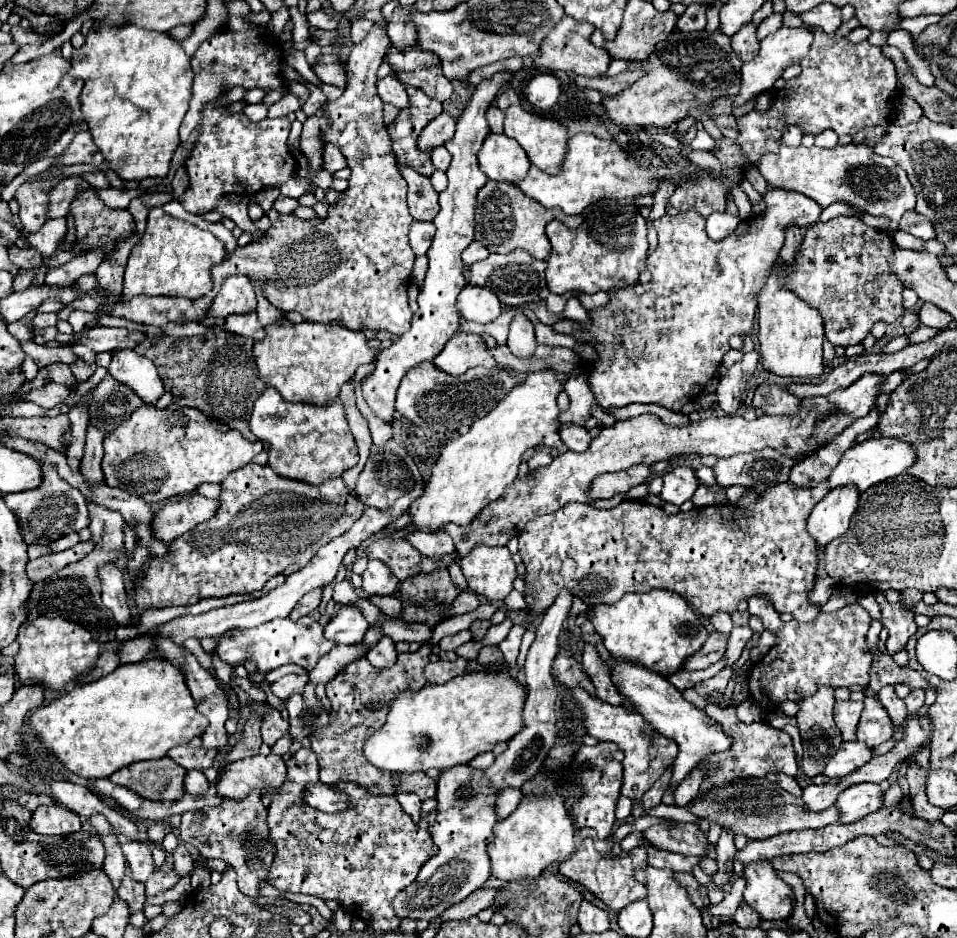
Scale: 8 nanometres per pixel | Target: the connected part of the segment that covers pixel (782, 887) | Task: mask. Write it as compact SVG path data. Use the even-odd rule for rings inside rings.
M769 859L745 863L743 865L743 877L747 881L747 885L745 885L745 903L751 905L763 919L785 919L785 917L789 917L789 913L791 913L789 895L793 895L793 891L779 877L779 873L775 871L775 867L771 865Z

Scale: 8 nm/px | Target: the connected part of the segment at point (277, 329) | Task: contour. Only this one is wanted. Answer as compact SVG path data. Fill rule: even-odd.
M287 319L265 327L265 339L255 341L253 355L259 367L259 375L267 381L267 385L273 385L285 401L301 401L315 405L327 405L335 401L339 397L341 385L353 377L357 367L375 361L375 349L369 347L369 339L363 331L349 331L339 325L321 325L311 321L293 323Z

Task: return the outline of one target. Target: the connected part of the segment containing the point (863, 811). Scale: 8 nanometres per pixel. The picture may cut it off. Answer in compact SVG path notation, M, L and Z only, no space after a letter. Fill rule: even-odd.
M859 783L845 793L839 793L835 807L839 811L839 823L853 823L857 819L863 819L865 815L877 811L881 807L883 793L879 785L873 783Z

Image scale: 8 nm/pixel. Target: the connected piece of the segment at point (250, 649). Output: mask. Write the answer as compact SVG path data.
M309 615L302 617L293 623L289 617L279 621L271 621L263 627L255 627L255 629L231 629L225 631L223 635L217 637L217 655L229 663L229 665L243 665L245 661L255 661L257 669L261 673L269 673L285 663L295 663L305 667L307 671L315 669L317 661L327 655L331 649L335 647L333 641L323 637L323 627Z

